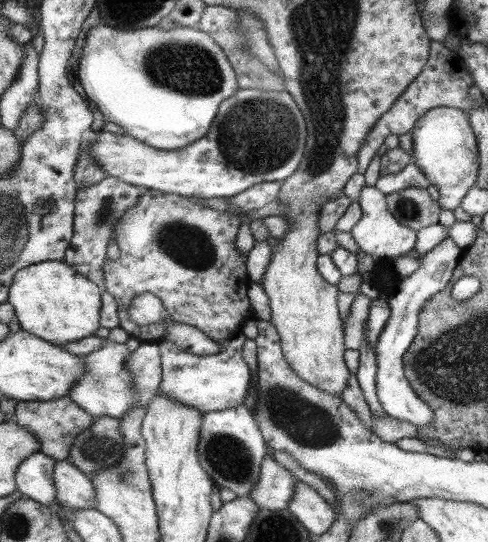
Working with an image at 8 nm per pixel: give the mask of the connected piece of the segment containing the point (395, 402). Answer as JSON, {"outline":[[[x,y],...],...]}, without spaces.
{"outline":[[[449,238],[442,239],[432,247],[426,255],[417,259],[417,266],[409,276],[399,278],[397,291],[388,300],[390,316],[386,325],[382,327],[382,333],[376,341],[374,348],[377,371],[375,374],[375,394],[386,416],[398,420],[404,420],[413,424],[416,428],[429,425],[432,413],[413,392],[413,387],[406,380],[404,373],[404,354],[413,345],[414,337],[417,336],[417,323],[420,309],[432,296],[437,295],[446,284],[453,279],[453,270],[461,259],[463,249],[458,248]]]}

